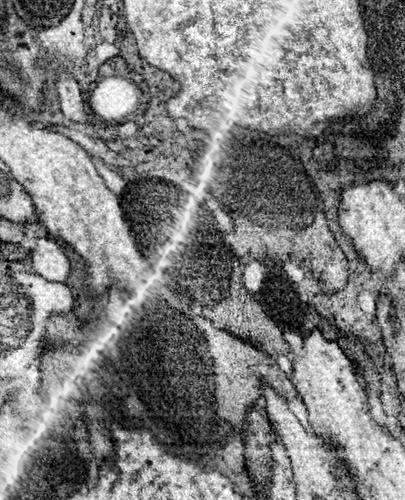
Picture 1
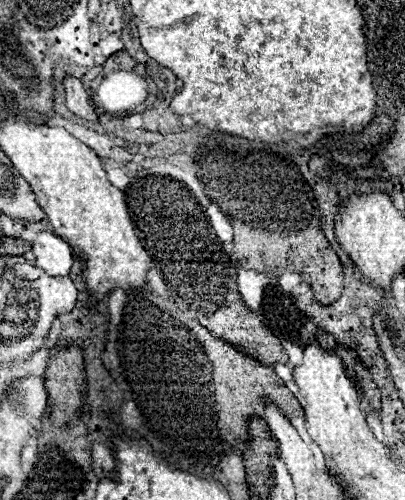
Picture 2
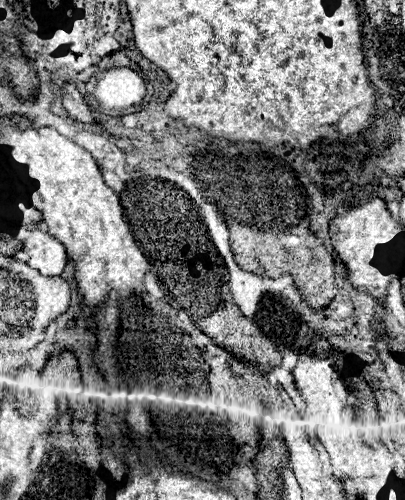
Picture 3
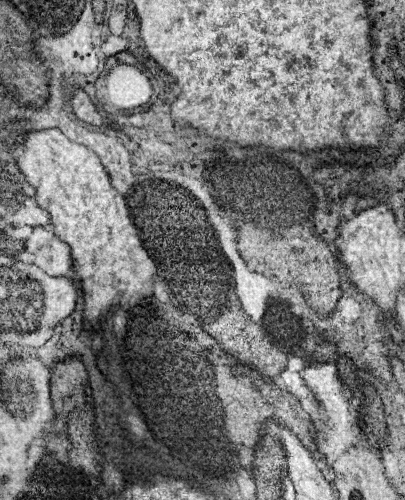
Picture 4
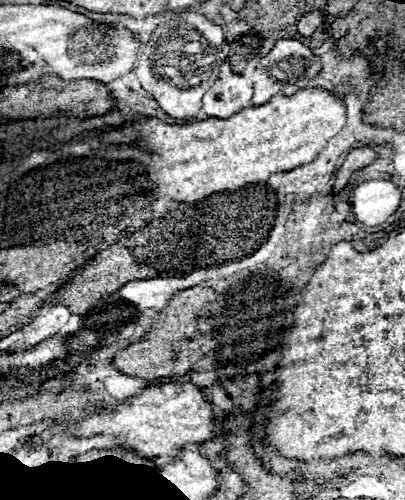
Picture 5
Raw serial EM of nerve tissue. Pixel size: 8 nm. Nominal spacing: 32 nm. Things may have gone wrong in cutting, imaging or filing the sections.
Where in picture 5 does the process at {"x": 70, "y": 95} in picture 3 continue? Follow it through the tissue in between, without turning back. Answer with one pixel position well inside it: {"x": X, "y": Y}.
{"x": 361, "y": 157}

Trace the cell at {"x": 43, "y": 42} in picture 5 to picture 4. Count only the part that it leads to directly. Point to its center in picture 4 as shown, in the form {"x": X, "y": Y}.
{"x": 23, "y": 408}

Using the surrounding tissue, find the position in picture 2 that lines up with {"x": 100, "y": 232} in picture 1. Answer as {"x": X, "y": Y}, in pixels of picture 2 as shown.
{"x": 103, "y": 226}

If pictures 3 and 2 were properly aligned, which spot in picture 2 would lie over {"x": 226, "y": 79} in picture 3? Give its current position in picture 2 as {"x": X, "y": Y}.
{"x": 232, "y": 79}

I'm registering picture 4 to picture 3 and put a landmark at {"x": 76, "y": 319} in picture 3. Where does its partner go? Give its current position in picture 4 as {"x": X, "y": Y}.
{"x": 82, "y": 319}

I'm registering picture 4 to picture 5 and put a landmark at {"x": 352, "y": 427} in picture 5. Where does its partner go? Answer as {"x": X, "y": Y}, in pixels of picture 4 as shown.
{"x": 353, "y": 74}

